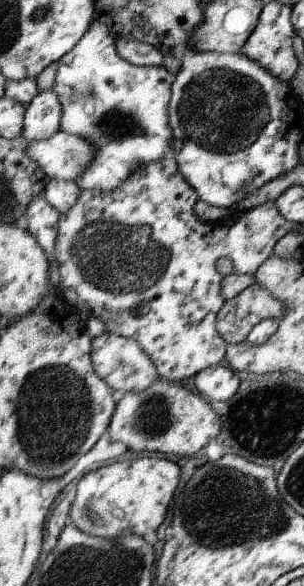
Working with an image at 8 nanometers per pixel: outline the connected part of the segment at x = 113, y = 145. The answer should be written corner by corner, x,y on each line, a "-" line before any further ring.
95,20
79,45
61,61
56,92
64,105
62,131
81,134
98,147
94,165
77,182
82,189
116,190
130,179
130,175
143,164
157,161
172,151
170,128
171,88
175,76
161,66
136,66
124,59
117,50
112,29
105,22

